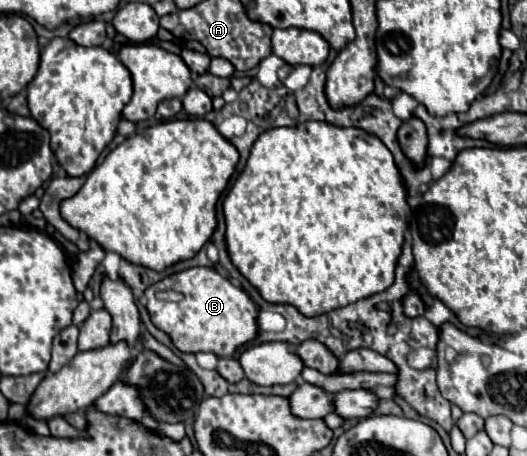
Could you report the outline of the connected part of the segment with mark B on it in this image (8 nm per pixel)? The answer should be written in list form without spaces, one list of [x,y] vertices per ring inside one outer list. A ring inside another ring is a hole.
[[[191,267],[191,269],[185,269],[185,271],[173,273],[173,275],[161,279],[159,283],[149,285],[145,289],[145,299],[147,299],[147,311],[151,315],[153,325],[157,329],[165,331],[171,337],[173,345],[181,353],[211,351],[217,357],[229,357],[241,345],[245,345],[245,343],[249,343],[249,341],[253,341],[257,337],[257,307],[255,307],[255,303],[249,299],[249,295],[241,287],[231,285],[231,281],[221,277],[211,267]],[[157,291],[167,291],[169,297],[165,301],[157,299],[155,297]]]

